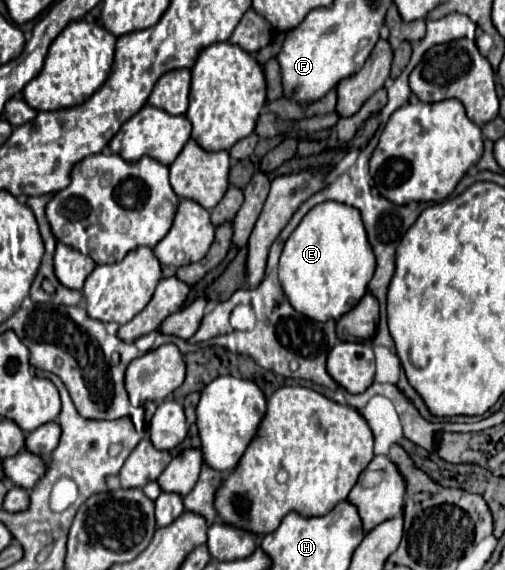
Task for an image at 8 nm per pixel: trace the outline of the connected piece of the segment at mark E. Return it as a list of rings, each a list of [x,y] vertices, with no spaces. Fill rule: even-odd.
[[[325,201],[313,207],[287,239],[279,259],[279,281],[289,303],[309,319],[327,321],[349,313],[367,293],[375,255],[355,207]]]

